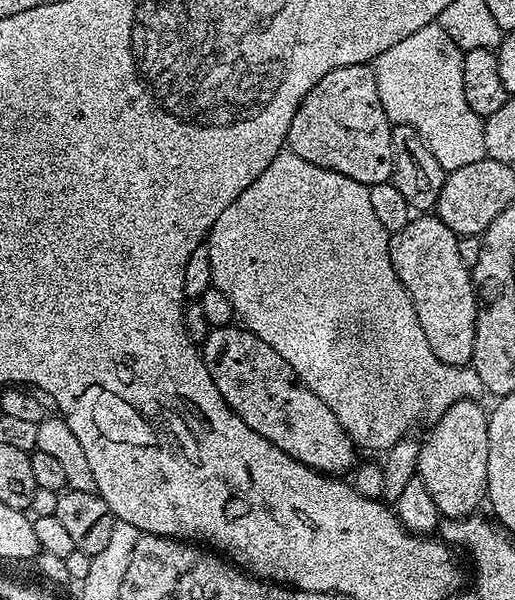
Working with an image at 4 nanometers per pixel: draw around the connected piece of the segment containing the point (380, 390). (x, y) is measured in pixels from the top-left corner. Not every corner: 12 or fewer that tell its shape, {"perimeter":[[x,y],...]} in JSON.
{"perimeter":[[279,151],[205,240],[356,448],[484,394],[369,186]]}

